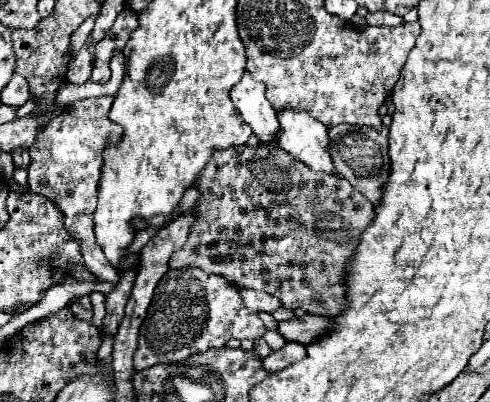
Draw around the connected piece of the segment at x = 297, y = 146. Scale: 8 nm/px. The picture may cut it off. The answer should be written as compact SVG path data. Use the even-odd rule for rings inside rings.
M279 110L277 116L281 122L279 146L297 160L305 162L311 170L333 174L331 156L327 152L327 126L299 110Z

